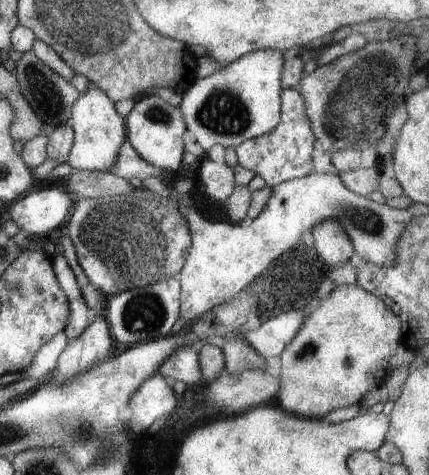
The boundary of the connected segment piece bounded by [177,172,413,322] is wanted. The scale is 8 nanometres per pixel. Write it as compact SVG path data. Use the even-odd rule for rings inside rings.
M311 172L305 178L273 186L271 198L267 198L261 214L251 220L249 226L209 222L203 220L201 214L193 212L193 216L187 218L191 234L189 256L185 258L185 266L177 274L177 280L181 282L179 318L183 322L193 322L211 308L237 298L237 294L245 286L249 286L261 274L261 270L265 270L275 258L279 258L285 248L301 242L301 234L311 232L319 224L319 220L335 220L341 224L353 244L355 260L389 266L395 262L397 242L403 230L407 230L411 218L413 216L405 210L393 210L351 192L343 184L339 174L333 172Z

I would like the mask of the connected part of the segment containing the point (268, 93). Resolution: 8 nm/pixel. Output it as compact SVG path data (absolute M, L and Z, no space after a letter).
M259 50L247 54L225 68L219 68L207 78L195 78L193 84L181 94L181 104L177 106L183 114L187 132L193 140L207 152L211 146L223 146L225 150L235 150L247 140L255 140L263 134L269 134L281 120L281 70L283 70L283 52L277 50Z

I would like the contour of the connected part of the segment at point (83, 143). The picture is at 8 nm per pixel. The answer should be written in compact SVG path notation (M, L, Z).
M89 86L89 90L73 104L69 126L73 130L73 146L67 164L79 172L107 174L115 166L119 148L125 142L125 120L115 112L115 102L95 86Z

